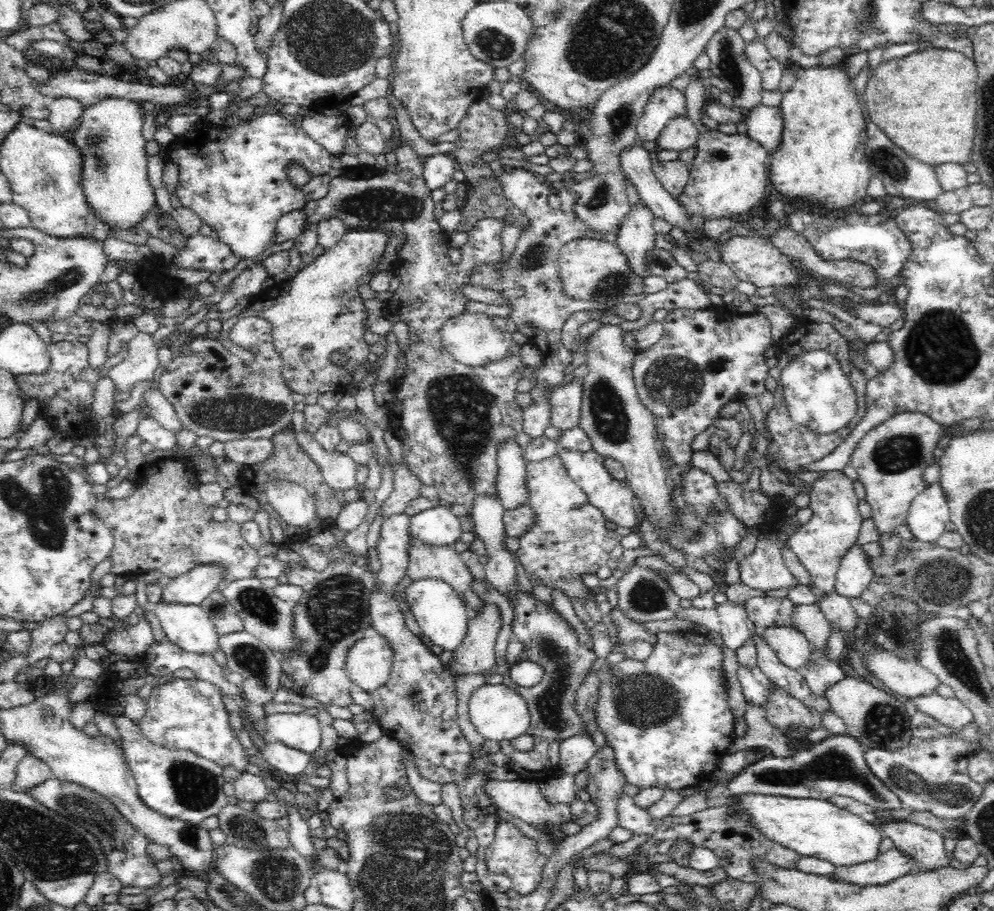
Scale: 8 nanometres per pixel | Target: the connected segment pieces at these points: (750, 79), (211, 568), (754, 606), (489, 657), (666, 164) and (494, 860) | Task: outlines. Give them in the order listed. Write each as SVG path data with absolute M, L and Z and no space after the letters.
M724 25L707 42L705 53L710 58L709 71L712 73L712 76L716 76L716 78L720 78L724 82L727 92L734 99L735 107L738 110L748 109L750 112L754 110L755 106L761 104L764 87L761 83L760 71L754 64L748 61L748 57L744 53L746 44L742 36L738 33L738 29L732 29Z
M218 563L198 565L185 575L172 579L163 588L160 602L198 606L212 592L219 591L219 585L223 584L222 574L222 566L218 566Z
M763 594L746 600L745 604L748 621L762 629L768 629L774 625L786 625L794 629L792 614L796 608L794 602L786 596L774 598Z
M486 604L469 622L462 644L454 650L449 666L452 678L485 674L495 666L495 643L502 628L502 614L496 604Z
M652 159L652 171L662 188L670 195L679 197L689 182L689 170L682 160L658 161Z
M500 819L497 822L495 839L486 849L485 860L487 868L493 874L510 877L512 888L521 895L528 895L542 882L542 869L548 859L536 848L536 839L528 838L512 822Z

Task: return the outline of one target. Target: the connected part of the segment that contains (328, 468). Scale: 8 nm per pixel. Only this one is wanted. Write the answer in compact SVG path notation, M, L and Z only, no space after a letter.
M302 428L296 434L296 441L320 467L323 477L330 487L341 491L358 486L356 473L358 465L348 453L329 451L318 444L310 432L303 432Z

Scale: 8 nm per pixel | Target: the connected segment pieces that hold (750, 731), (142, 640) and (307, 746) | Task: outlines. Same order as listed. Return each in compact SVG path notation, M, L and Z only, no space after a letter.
M748 703L745 713L743 719L748 727L746 734L742 738L737 737L732 741L728 747L729 753L739 750L751 752L754 748L770 748L774 757L793 757L794 753L788 747L788 736L767 723L764 707Z
M144 615L136 626L125 630L113 629L105 647L110 654L124 654L133 661L139 661L153 643L151 625Z
M305 712L267 715L266 729L271 738L309 755L320 749L321 726L316 715Z

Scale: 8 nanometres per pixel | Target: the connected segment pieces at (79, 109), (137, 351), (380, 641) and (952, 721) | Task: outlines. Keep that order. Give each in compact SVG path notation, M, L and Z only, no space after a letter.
M58 96L56 99L50 99L50 133L68 136L79 124L79 118L82 117L84 110L81 102L74 100L73 97Z
M142 331L128 341L128 356L108 370L108 377L115 386L115 402L127 400L137 382L156 378L158 349L152 336Z
M370 633L350 648L347 674L354 688L372 694L389 679L393 668L394 650L384 636Z
M934 691L928 696L917 696L913 700L916 710L930 714L950 729L966 728L974 722L973 712L956 697L945 698Z

